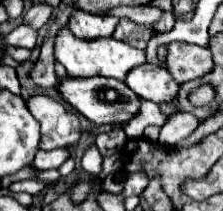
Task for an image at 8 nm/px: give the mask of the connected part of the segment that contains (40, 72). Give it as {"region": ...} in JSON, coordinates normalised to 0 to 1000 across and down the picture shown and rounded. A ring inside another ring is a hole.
{"region":[[[220,171],[193,218],[184,218],[184,265],[175,284],[157,294],[148,313],[148,341],[139,341],[139,370],[166,408],[184,417],[229,417],[247,389],[256,389],[256,360],[247,360],[247,256],[238,256],[238,209],[247,209],[247,171]]]}

